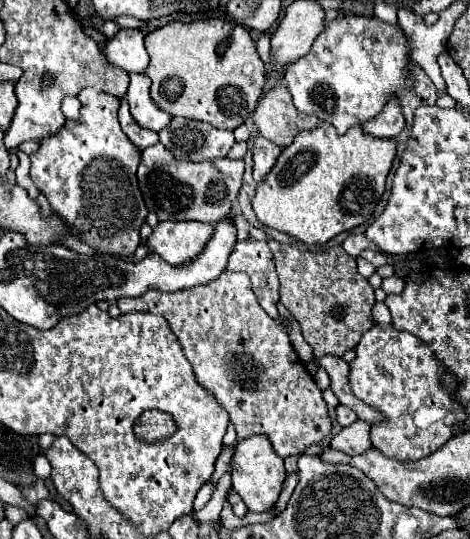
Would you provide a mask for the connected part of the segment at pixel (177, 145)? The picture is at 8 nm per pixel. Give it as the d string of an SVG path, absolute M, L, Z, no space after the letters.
M172 118L158 136L160 144L164 144L174 158L190 162L226 158L234 144L234 134L230 130L220 130L188 118Z

